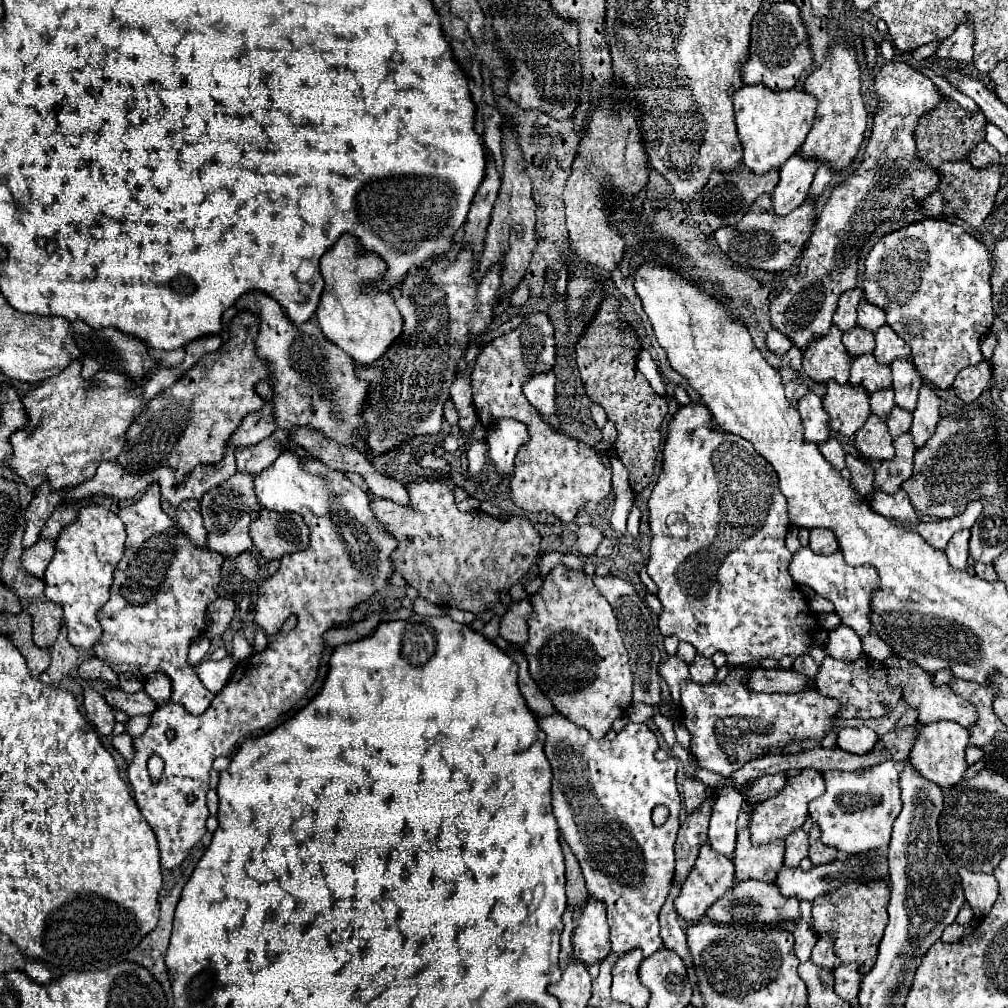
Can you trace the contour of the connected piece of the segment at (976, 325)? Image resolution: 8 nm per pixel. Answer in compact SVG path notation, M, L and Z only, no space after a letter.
M925 219L911 227L887 233L871 247L865 257L865 271L861 281L865 301L879 305L885 311L885 323L911 345L911 359L923 381L937 389L949 389L961 369L983 361L979 339L983 333L989 333L993 323L989 261L991 253L987 247L969 235L963 227L947 219Z

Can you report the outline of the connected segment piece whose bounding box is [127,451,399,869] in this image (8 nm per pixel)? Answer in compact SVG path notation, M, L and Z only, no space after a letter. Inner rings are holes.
M285 451L279 455L275 465L271 465L259 477L255 477L255 491L265 509L267 505L271 505L271 509L277 513L299 513L311 531L311 541L305 551L283 557L277 573L257 587L257 603L253 611L255 611L255 623L269 637L267 647L261 653L247 657L243 663L235 667L231 679L215 695L215 699L211 701L209 709L203 715L199 717L189 715L181 705L169 701L151 715L149 729L141 737L133 739L135 757L127 765L127 777L131 781L135 801L139 795L139 809L143 817L147 819L153 833L157 835L161 865L167 869L181 865L187 853L191 851L191 847L207 831L205 821L209 817L209 809L205 805L205 793L209 791L209 771L215 757L229 755L233 753L233 749L237 751L241 741L247 739L247 735L251 735L251 729L257 731L275 723L283 713L291 711L301 701L301 697L307 695L309 687L317 679L317 671L325 651L323 635L333 627L353 623L353 609L359 603L373 597L379 589L383 589L395 571L391 555L397 549L399 541L395 539L395 535L387 531L387 527L371 511L369 495L361 491L355 483L351 483L341 471L329 469L319 459L303 461L295 457L295 453ZM289 615L297 617L297 625L291 633L281 635L281 625L287 621ZM167 729L175 729L175 737L171 741L165 737ZM151 755L159 755L165 761L165 769L157 785L153 785L147 775L147 759ZM191 793L195 793L197 797L195 803L187 801L187 795Z

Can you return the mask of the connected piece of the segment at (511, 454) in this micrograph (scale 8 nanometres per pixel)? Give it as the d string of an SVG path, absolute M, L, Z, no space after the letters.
M501 419L487 431L487 455L495 463L497 471L509 475L513 471L513 459L524 443L529 440L529 434L524 424L515 419Z

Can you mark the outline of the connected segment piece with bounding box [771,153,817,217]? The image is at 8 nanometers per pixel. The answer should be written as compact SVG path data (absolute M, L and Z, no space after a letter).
M799 153L791 157L791 161L783 165L783 169L779 169L781 179L771 195L771 207L777 217L789 215L803 203L805 195L809 193L809 185L815 177L815 171L815 165L799 161Z

